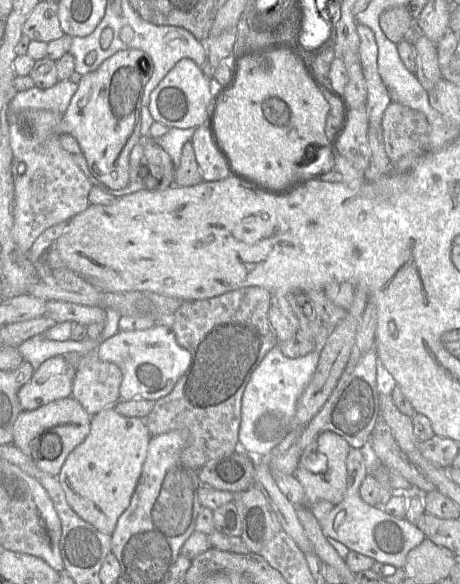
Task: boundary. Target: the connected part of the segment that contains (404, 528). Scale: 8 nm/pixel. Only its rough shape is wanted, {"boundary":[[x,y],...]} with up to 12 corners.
{"boundary":[[351,449],[345,498],[319,522],[327,538],[405,567],[427,538],[361,499],[368,450]]}

